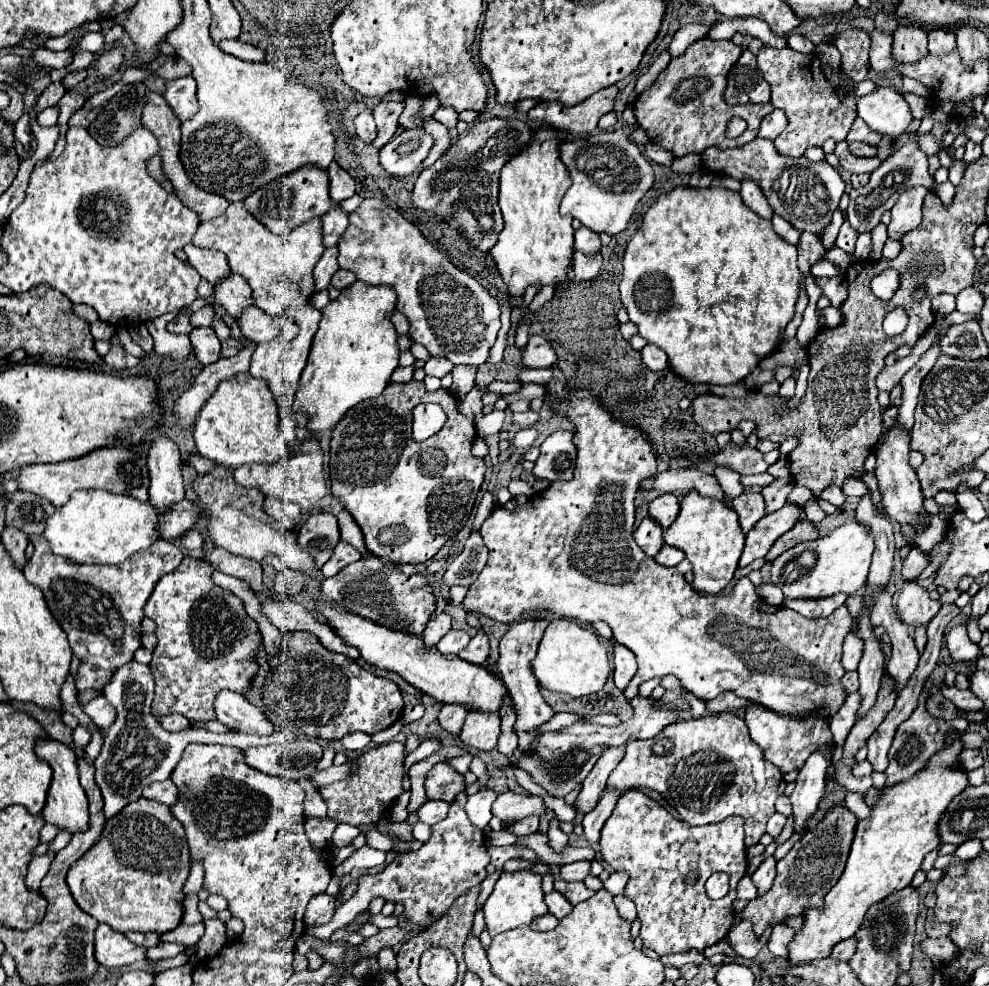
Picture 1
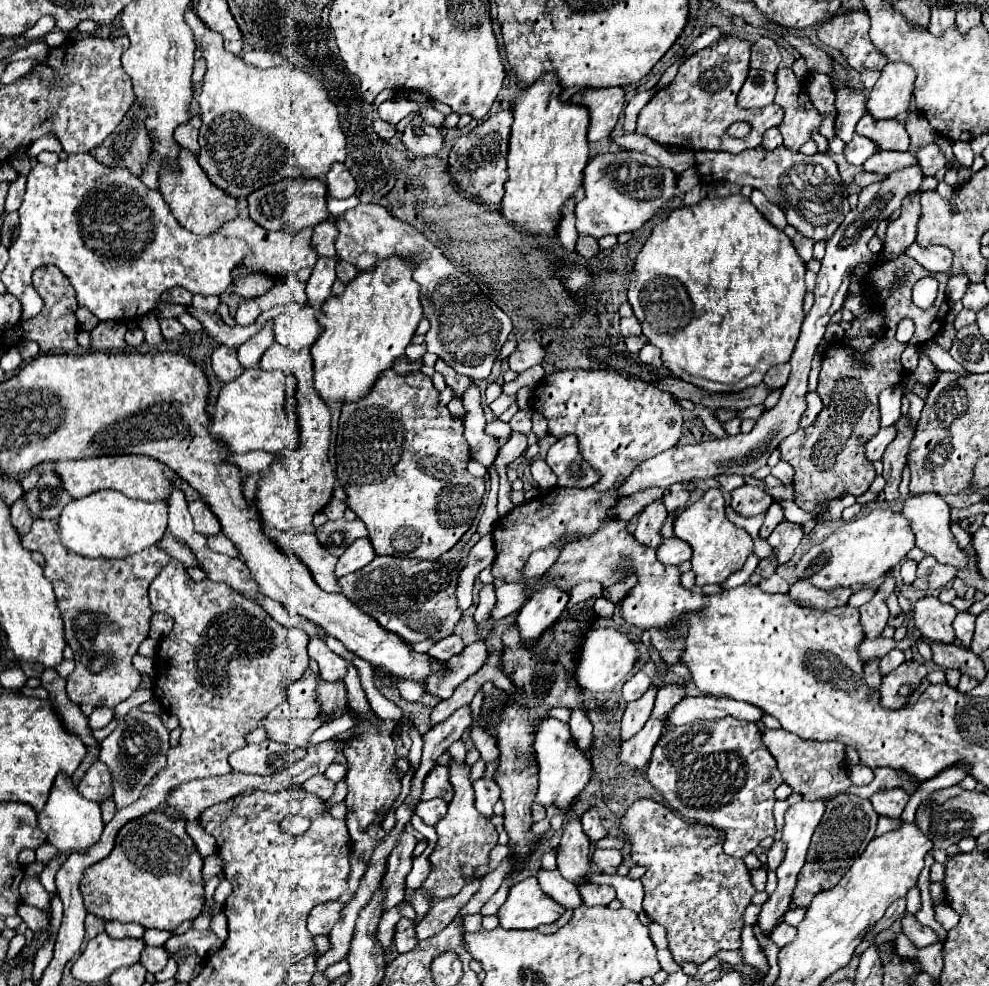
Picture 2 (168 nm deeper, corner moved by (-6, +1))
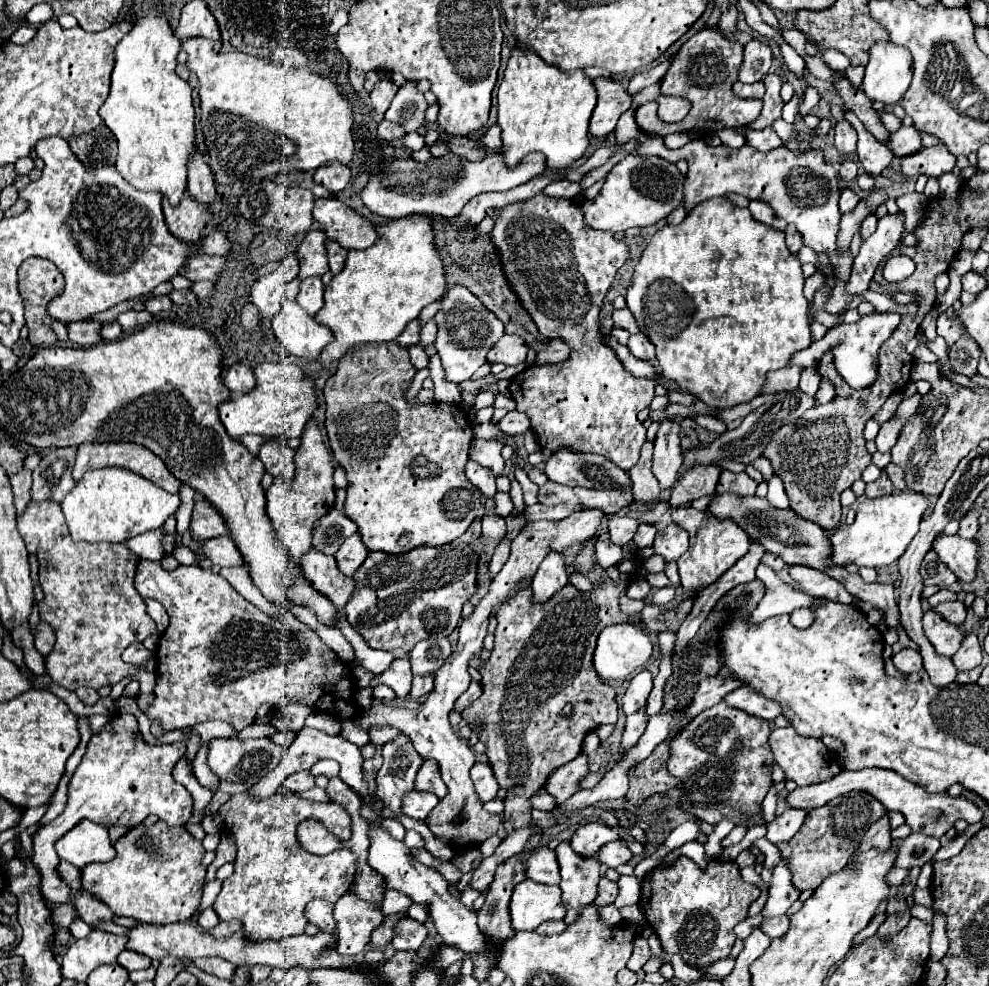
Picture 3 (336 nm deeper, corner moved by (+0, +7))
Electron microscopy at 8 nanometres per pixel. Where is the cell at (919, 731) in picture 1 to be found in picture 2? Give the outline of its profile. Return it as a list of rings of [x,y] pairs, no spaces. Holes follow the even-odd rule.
[[[892,789],[892,791],[880,791],[876,795],[870,797],[870,801],[874,803],[874,811],[882,817],[890,817],[890,819],[898,819],[900,813],[904,811],[906,803],[908,803],[910,795],[902,789]]]

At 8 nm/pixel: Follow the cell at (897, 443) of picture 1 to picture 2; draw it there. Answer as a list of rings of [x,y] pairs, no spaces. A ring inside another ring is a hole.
[[[934,493],[928,495],[916,495],[908,501],[904,501],[904,509],[902,513],[912,521],[912,529],[916,535],[916,545],[926,551],[926,555],[936,557],[936,561],[944,563],[944,565],[952,565],[956,569],[966,569],[968,563],[968,553],[964,549],[958,547],[954,535],[950,533],[950,507],[946,505],[946,501]]]

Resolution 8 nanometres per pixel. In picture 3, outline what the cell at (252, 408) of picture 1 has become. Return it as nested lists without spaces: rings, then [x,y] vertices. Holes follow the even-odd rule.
[[[262,363],[254,367],[256,387],[250,393],[234,395],[224,401],[220,411],[220,421],[224,423],[228,435],[240,441],[244,435],[262,435],[266,439],[272,437],[300,437],[306,421],[312,417],[316,409],[314,383],[304,379],[304,373],[294,363]]]

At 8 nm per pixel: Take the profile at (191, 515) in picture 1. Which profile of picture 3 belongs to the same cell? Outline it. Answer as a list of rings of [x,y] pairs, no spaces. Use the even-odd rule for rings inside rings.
[[[200,499],[194,503],[192,509],[190,533],[194,539],[214,539],[226,535],[228,529],[224,519],[218,515],[218,511],[206,499]]]

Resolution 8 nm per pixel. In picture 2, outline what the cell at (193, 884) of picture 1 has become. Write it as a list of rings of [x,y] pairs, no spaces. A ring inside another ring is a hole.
[[[186,821],[186,831],[188,831],[188,835],[192,837],[192,841],[194,841],[194,845],[198,847],[198,853],[200,853],[202,857],[208,857],[208,855],[216,853],[216,843],[214,843],[212,835],[208,835],[208,833],[200,827],[198,821]]]

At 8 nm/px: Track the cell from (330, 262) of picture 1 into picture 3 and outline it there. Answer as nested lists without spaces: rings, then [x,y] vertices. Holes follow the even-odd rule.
[[[308,277],[300,283],[300,293],[296,297],[296,303],[302,309],[306,309],[308,315],[316,315],[316,311],[320,311],[324,305],[322,293],[324,293],[324,285],[320,277]]]

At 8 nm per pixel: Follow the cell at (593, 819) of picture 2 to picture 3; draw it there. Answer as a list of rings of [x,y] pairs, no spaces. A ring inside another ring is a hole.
[[[590,821],[574,831],[570,845],[576,853],[582,853],[584,857],[594,857],[604,843],[614,839],[618,839],[618,831],[614,827],[608,827],[598,821]]]

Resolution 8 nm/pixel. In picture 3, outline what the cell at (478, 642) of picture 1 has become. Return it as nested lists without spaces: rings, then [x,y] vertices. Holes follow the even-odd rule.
[[[414,677],[410,695],[412,695],[414,699],[418,699],[418,697],[422,697],[422,695],[428,695],[428,693],[432,691],[432,687],[434,687],[434,677]]]

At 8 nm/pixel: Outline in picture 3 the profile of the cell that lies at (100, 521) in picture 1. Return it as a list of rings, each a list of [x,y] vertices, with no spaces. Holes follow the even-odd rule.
[[[106,467],[86,473],[86,477],[76,483],[60,505],[74,541],[124,543],[130,537],[162,527],[180,505],[180,497],[158,489],[154,483],[132,471]]]

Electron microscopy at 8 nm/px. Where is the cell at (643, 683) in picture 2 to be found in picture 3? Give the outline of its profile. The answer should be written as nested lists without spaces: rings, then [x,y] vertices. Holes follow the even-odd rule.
[[[642,669],[638,675],[634,675],[630,679],[630,685],[622,697],[624,713],[630,715],[630,713],[638,711],[646,703],[650,691],[652,691],[652,673],[648,669]]]

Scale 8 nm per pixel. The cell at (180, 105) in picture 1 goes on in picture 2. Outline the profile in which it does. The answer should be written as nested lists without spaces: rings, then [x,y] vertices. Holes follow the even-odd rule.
[[[192,115],[190,121],[184,127],[176,129],[176,141],[188,149],[192,155],[198,155],[200,147],[198,147],[198,129],[200,129],[200,117]]]

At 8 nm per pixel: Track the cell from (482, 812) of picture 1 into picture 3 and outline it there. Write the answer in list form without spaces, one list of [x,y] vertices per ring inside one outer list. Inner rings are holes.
[[[476,763],[470,771],[472,775],[472,781],[474,781],[474,787],[476,787],[476,793],[482,801],[490,801],[496,797],[496,791],[498,791],[498,783],[494,779],[494,773],[490,769],[488,763]]]

